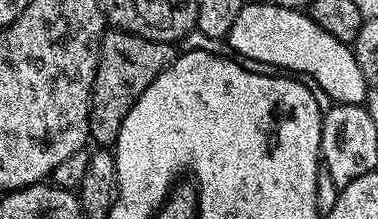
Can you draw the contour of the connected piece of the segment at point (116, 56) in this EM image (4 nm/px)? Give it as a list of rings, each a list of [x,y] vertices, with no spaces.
[[[110,28],[101,39],[101,54],[97,60],[97,74],[93,84],[93,97],[89,100],[89,135],[92,140],[101,147],[116,146],[119,139],[119,131],[123,127],[123,111],[121,107],[121,95],[115,93],[113,81],[115,79],[149,79],[155,83],[167,66],[173,64],[173,60],[178,57],[179,49],[176,44],[168,41],[152,41],[146,37],[140,37],[134,33],[124,33],[122,29]]]

